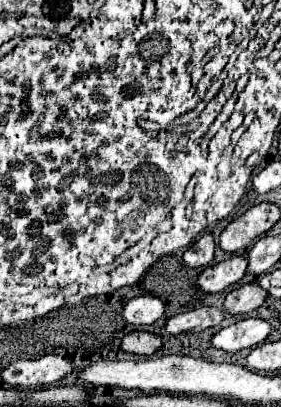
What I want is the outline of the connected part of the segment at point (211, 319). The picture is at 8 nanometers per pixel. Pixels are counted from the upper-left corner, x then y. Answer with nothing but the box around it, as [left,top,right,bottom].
[165,306,223,334]

